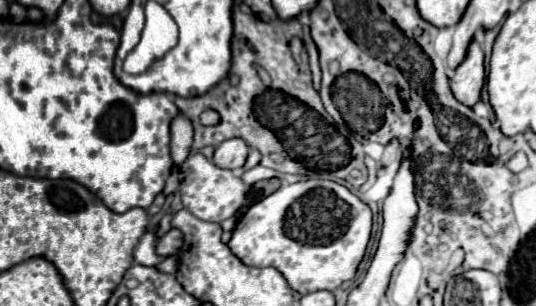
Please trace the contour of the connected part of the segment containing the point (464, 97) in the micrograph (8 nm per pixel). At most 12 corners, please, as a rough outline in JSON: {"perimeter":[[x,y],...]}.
{"perimeter":[[473,40],[453,72],[453,96],[475,106],[485,84],[483,50]]}

